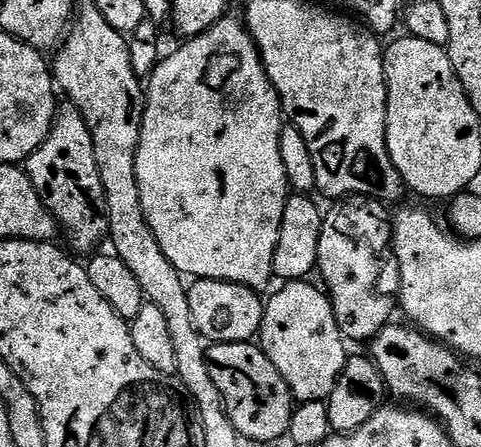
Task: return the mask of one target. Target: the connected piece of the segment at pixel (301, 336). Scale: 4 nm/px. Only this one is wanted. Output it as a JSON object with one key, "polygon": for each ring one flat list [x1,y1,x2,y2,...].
{"polygon":[[286,282,281,287,262,309,260,347,295,401,325,400,348,359,348,344,337,325,331,299,310,282]]}

